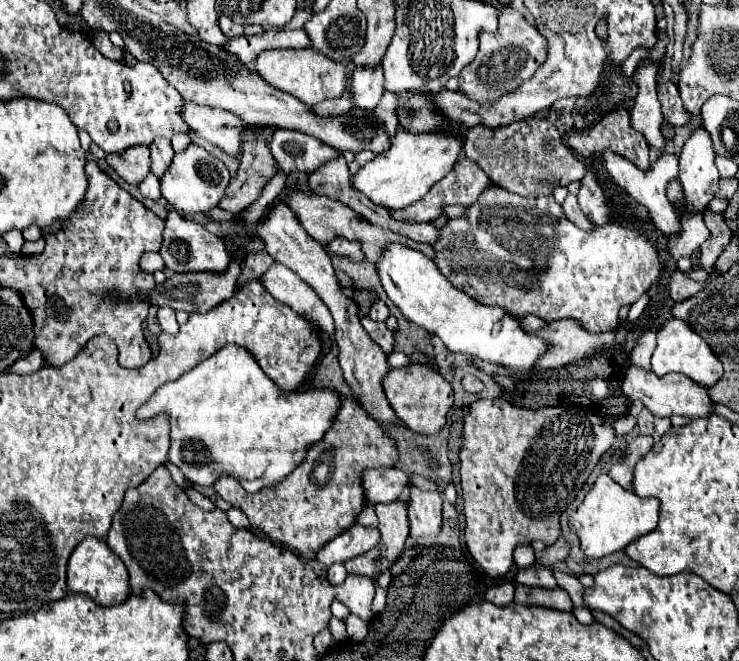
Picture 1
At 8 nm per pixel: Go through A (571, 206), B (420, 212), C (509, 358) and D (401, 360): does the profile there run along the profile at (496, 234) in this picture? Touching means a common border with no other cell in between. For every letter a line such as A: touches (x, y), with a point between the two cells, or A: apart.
A: touches (573, 223)
B: touches (479, 195)
C: touches (468, 294)
D: apart

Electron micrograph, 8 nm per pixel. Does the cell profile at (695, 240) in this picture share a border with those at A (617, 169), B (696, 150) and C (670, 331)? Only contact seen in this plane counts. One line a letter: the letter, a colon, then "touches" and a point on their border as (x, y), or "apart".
A: touches (681, 224)
B: touches (693, 211)
C: apart

